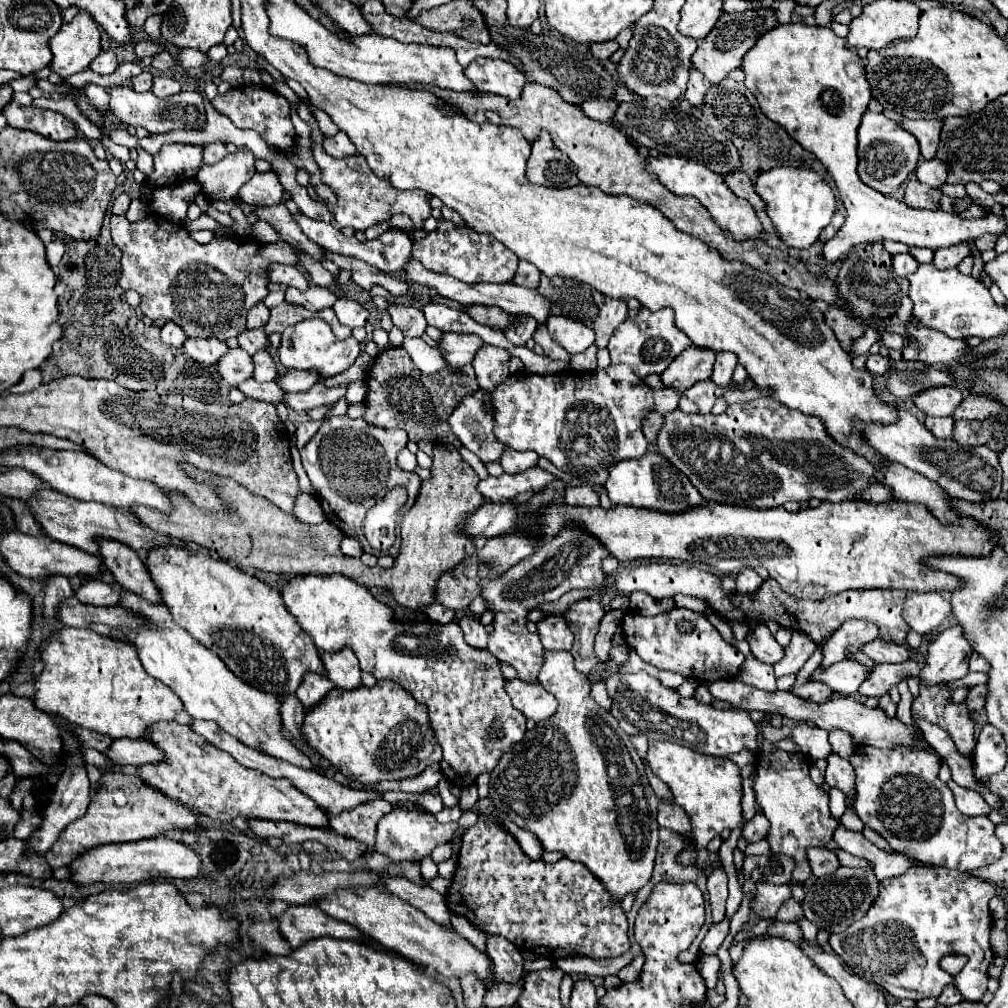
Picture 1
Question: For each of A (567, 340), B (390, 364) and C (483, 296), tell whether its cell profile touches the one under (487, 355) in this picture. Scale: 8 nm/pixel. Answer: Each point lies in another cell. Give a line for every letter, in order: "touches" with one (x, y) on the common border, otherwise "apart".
A: apart
B: touches (475, 376)
C: apart

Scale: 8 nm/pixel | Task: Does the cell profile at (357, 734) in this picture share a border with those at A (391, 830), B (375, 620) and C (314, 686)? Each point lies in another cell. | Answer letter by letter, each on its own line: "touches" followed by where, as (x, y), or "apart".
A: apart
B: touches (427, 712)
C: touches (320, 703)

